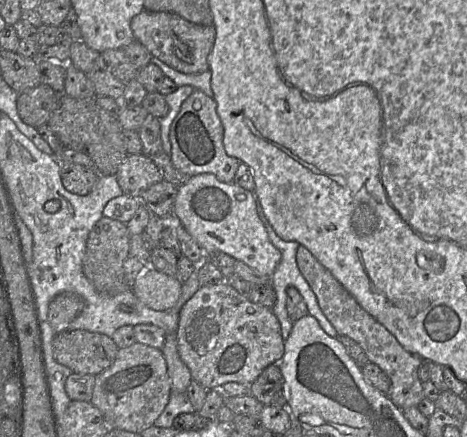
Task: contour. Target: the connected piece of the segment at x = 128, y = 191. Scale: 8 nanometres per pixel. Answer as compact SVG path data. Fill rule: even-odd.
M129 154L115 175L125 195L139 196L163 180L157 166L144 154Z

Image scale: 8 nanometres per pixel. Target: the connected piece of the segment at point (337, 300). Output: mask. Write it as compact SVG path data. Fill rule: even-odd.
M303 245L296 254L298 268L316 295L319 307L338 335L348 336L364 350L369 362L376 364L389 378L389 398L400 409L418 406L424 398L418 368L423 359L408 352L395 336L380 322L365 311L355 298L334 278L334 276Z

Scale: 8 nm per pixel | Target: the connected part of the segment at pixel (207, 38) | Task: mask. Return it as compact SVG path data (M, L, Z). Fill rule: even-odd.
M144 9L132 18L131 29L135 40L169 67L189 75L199 75L209 69L208 56L216 39L214 25L198 25L174 13Z

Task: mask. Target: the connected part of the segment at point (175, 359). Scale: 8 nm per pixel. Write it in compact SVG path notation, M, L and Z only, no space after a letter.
M167 332L161 349L165 357L171 389L173 392L186 393L193 380L189 369L181 360L177 350L176 332Z

